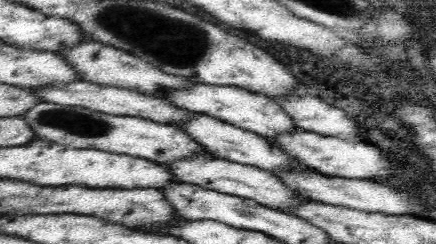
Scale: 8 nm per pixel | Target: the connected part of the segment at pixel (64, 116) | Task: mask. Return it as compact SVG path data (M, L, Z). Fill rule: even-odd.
M39 103L24 114L39 139L57 143L76 150L96 149L119 155L133 156L150 162L169 166L193 158L217 158L207 153L203 144L191 139L183 128L159 124L131 116L109 116L78 106L61 106L53 103Z

